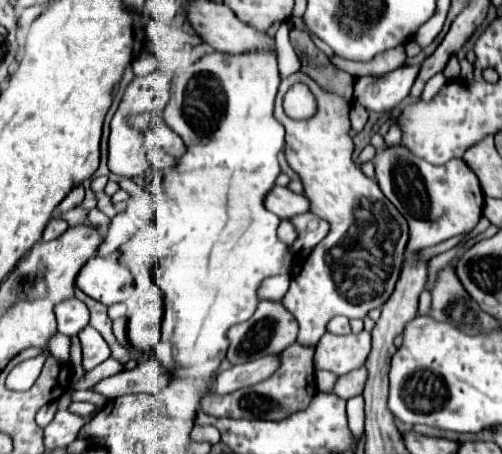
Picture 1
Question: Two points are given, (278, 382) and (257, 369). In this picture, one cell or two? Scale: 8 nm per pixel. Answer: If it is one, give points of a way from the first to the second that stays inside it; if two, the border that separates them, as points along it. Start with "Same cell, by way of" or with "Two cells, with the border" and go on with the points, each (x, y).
Two cells, with the border (213, 391), (220, 396), (225, 396), (269, 378), (278, 369), (278, 355)

